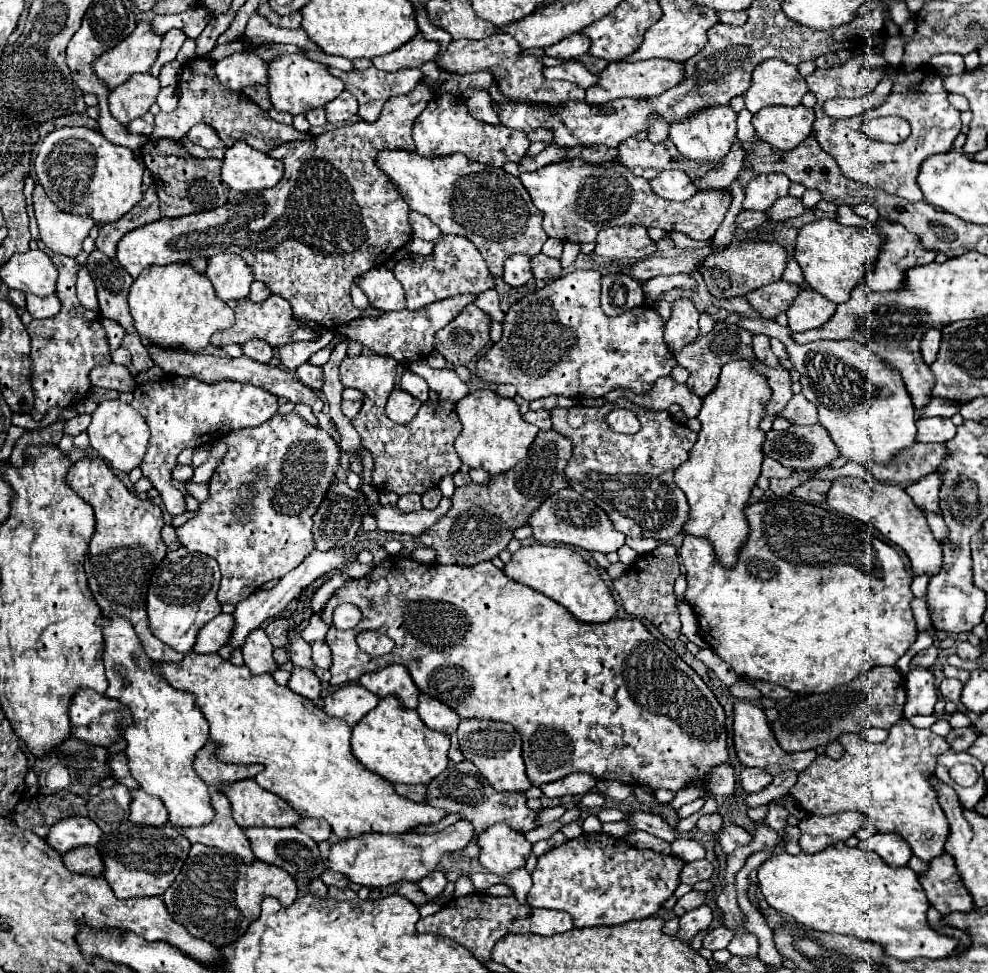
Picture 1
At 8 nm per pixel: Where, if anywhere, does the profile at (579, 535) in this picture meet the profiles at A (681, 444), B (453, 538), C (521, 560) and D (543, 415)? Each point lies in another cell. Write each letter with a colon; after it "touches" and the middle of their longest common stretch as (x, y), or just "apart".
A: touches (600, 508)
B: touches (544, 500)
C: touches (547, 543)
D: apart

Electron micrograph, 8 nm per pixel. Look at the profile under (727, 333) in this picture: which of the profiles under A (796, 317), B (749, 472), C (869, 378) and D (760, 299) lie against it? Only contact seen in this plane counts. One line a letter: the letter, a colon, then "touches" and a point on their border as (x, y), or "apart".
A: apart
B: touches (720, 371)
C: touches (745, 328)
D: apart

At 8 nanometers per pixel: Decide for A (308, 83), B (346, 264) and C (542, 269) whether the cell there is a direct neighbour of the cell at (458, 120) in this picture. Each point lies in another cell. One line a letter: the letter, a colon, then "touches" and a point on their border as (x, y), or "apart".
A: apart
B: touches (416, 119)
C: apart

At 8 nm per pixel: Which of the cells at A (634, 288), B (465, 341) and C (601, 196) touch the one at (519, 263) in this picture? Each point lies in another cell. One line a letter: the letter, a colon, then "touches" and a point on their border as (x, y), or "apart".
A: apart
B: apart
C: apart

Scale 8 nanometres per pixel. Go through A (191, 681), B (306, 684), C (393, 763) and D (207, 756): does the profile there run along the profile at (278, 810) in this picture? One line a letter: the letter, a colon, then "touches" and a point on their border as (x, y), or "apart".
A: touches (278, 796)
B: apart
C: apart
D: touches (236, 780)

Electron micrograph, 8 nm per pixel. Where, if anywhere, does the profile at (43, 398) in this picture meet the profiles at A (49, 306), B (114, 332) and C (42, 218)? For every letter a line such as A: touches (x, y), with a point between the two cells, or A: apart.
A: touches (56, 313)
B: touches (105, 333)
C: touches (38, 229)

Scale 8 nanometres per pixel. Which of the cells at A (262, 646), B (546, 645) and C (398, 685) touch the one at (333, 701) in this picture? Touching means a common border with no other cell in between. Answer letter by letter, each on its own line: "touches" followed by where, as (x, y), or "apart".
A: apart
B: touches (349, 682)
C: touches (368, 689)

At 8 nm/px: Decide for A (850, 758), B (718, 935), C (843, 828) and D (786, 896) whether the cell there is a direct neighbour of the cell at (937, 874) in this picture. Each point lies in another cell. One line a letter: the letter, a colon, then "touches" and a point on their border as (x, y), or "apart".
A: touches (936, 857)
B: apart
C: apart
D: touches (923, 889)

